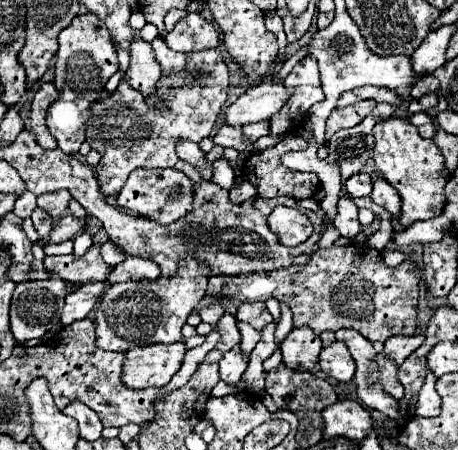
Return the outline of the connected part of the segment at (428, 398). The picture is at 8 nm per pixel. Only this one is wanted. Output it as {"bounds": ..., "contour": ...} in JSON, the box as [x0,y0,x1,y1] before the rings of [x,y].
{"bounds":[417,370,441,418],"contour":[[[427,370],[427,378],[419,392],[419,402],[417,402],[419,416],[429,418],[429,416],[439,416],[439,412],[441,412],[441,398],[435,390],[435,382],[437,382],[437,376],[431,374],[431,370]]]}

